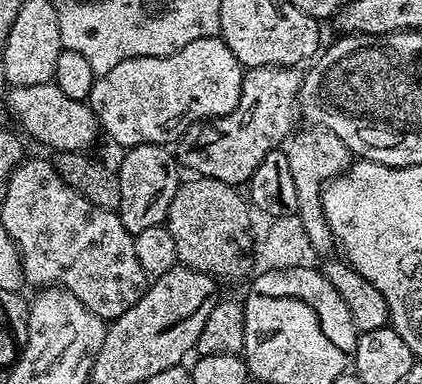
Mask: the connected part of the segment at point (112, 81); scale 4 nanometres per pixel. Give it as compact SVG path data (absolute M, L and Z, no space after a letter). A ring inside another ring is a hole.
M222 36L206 37L205 39L197 39L193 43L185 43L185 47L181 47L181 51L177 51L173 55L165 55L164 57L134 57L133 59L125 59L125 63L117 63L117 67L113 67L113 71L96 76L94 85L89 96L89 104L91 110L95 112L95 118L99 121L99 128L104 134L107 133L122 147L130 147L133 145L165 145L170 146L172 143L178 142L179 138L187 132L190 125L201 121L208 120L212 117L224 117L229 111L233 111L233 107L237 107L239 96L241 95L241 83L243 82L244 66L240 65L237 55L233 55L233 51L229 51L229 47L223 41Z

